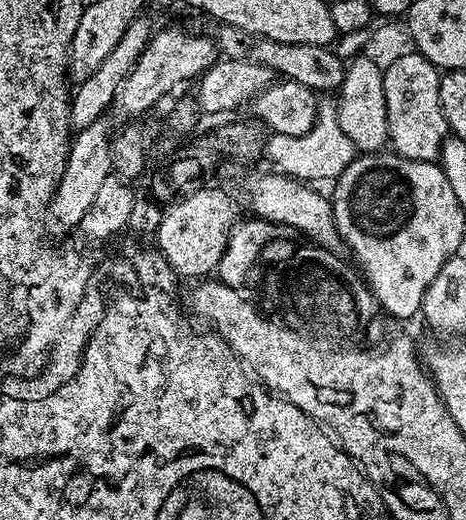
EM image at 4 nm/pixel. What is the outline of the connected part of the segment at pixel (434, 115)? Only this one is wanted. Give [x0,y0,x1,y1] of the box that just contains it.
[384,52,450,161]

